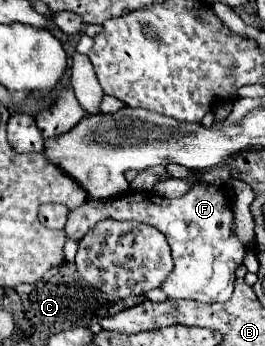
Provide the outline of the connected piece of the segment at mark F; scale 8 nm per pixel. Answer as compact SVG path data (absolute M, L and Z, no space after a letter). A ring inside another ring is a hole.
M194 183L180 199L164 199L156 193L130 191L120 199L94 201L90 199L84 207L78 207L68 215L66 233L70 239L82 239L88 229L104 219L116 221L140 221L156 227L168 239L174 259L174 271L164 281L162 289L170 299L196 299L196 301L228 301L234 291L234 271L242 265L246 245L234 233L234 207L226 187L216 183Z

